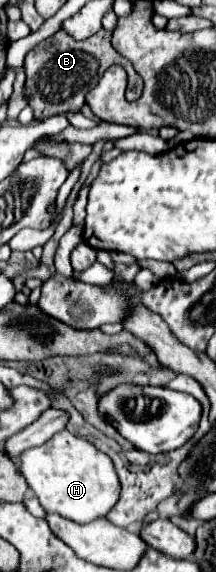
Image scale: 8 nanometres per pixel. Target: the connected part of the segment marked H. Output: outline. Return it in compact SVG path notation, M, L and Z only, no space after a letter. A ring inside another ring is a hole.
M68 430L58 432L38 448L28 448L28 452L22 452L18 460L18 472L26 478L42 508L72 522L88 524L94 518L106 516L120 496L120 480L112 460L96 450L88 440L78 438Z

